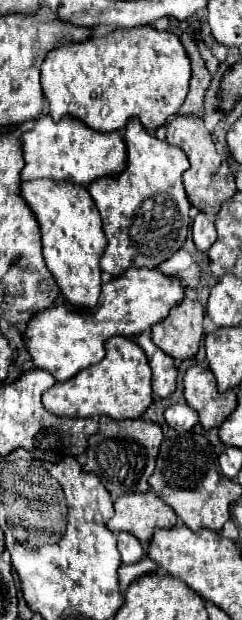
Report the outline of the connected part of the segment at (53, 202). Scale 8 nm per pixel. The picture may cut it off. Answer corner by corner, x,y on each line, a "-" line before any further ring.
40,178
22,182
22,198
36,214
42,230
44,260
62,294
78,308
94,308
100,296
100,254
106,246
106,238
98,208
94,206
86,186

